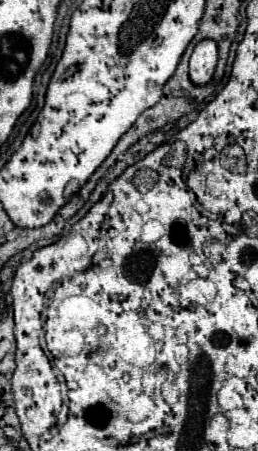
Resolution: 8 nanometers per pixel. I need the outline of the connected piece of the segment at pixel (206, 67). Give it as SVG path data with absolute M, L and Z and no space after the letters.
M204 39L194 47L194 53L190 57L190 79L196 85L206 85L218 63L218 45L212 39Z

